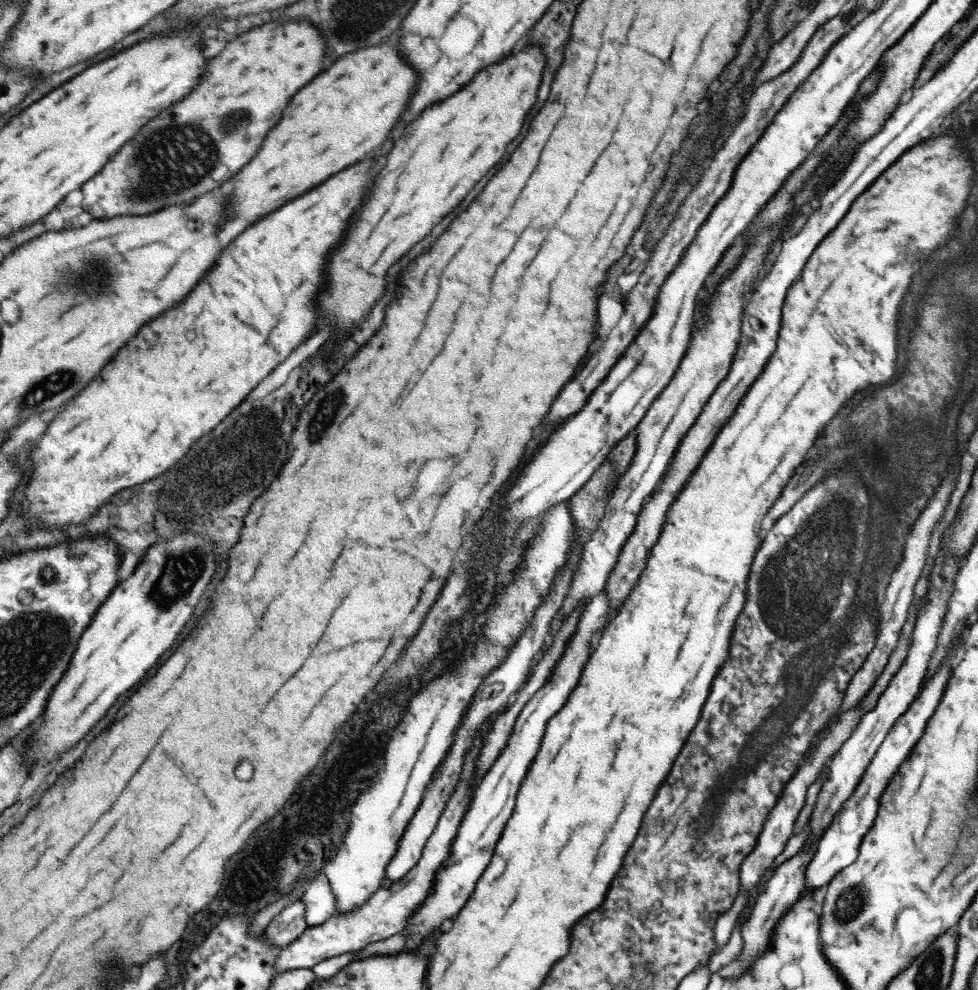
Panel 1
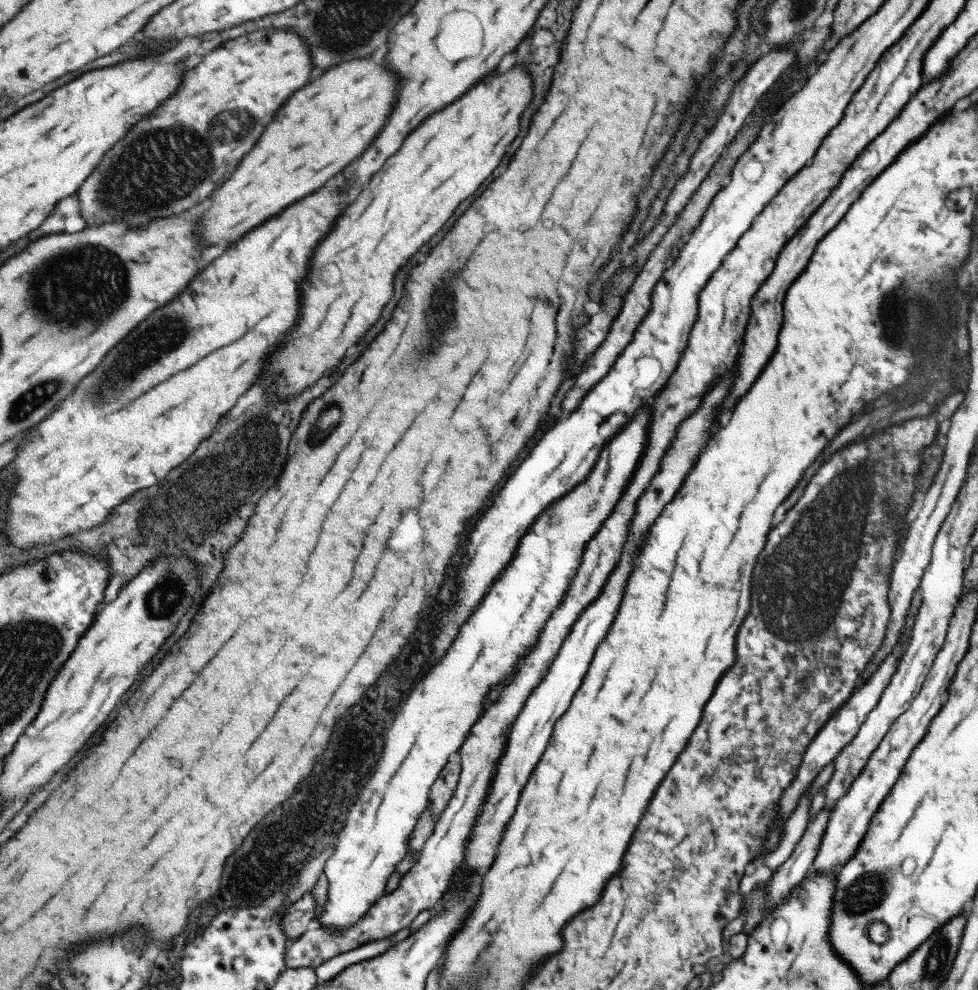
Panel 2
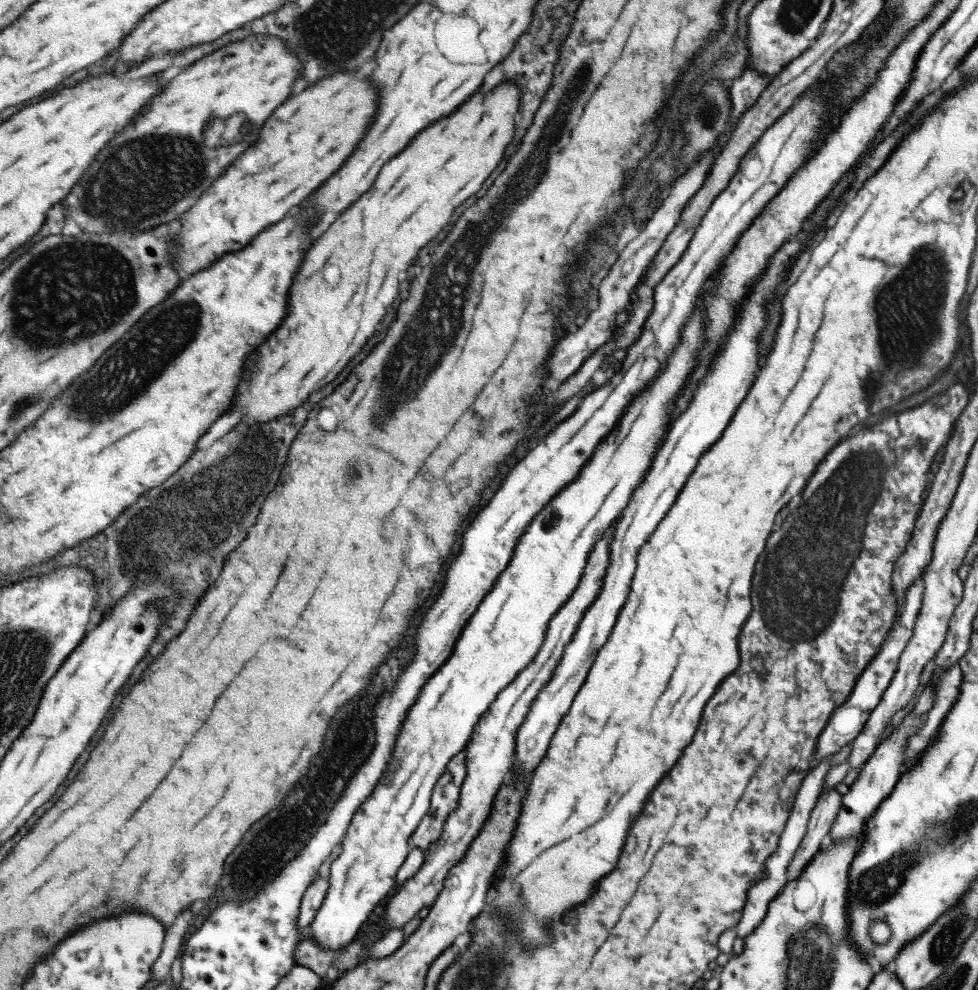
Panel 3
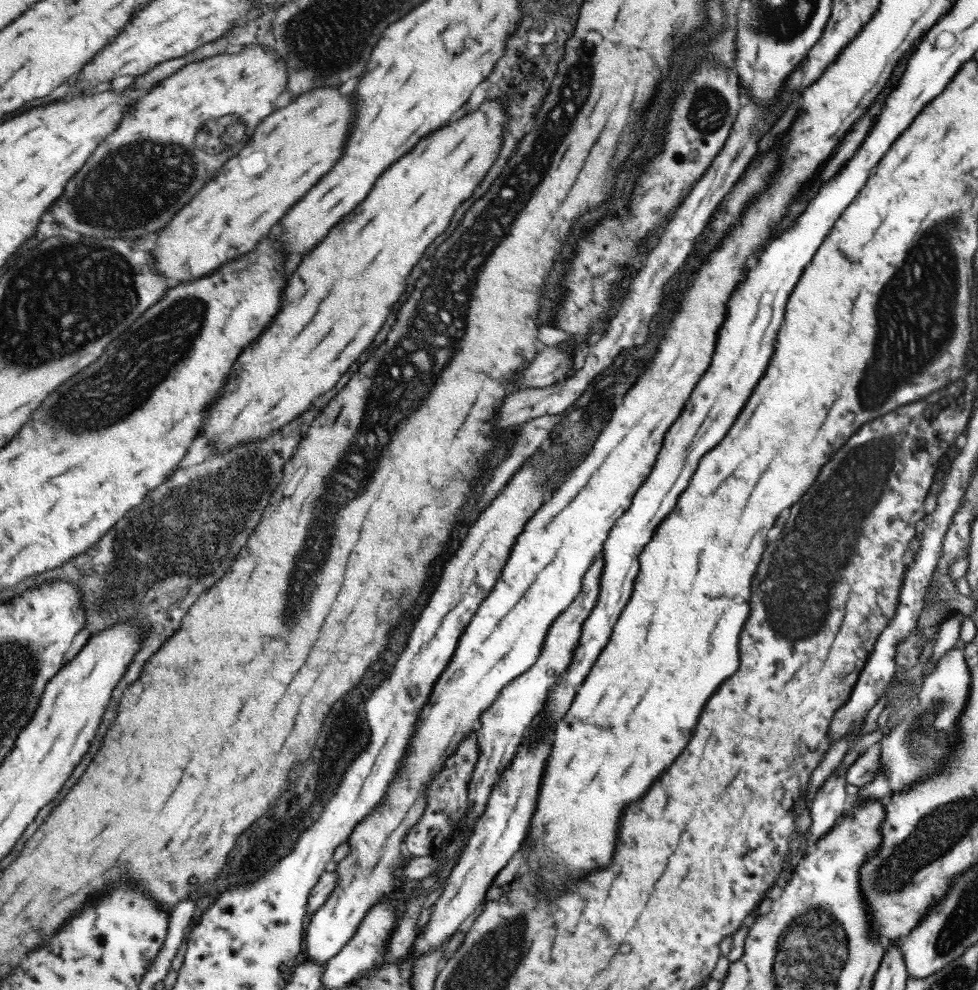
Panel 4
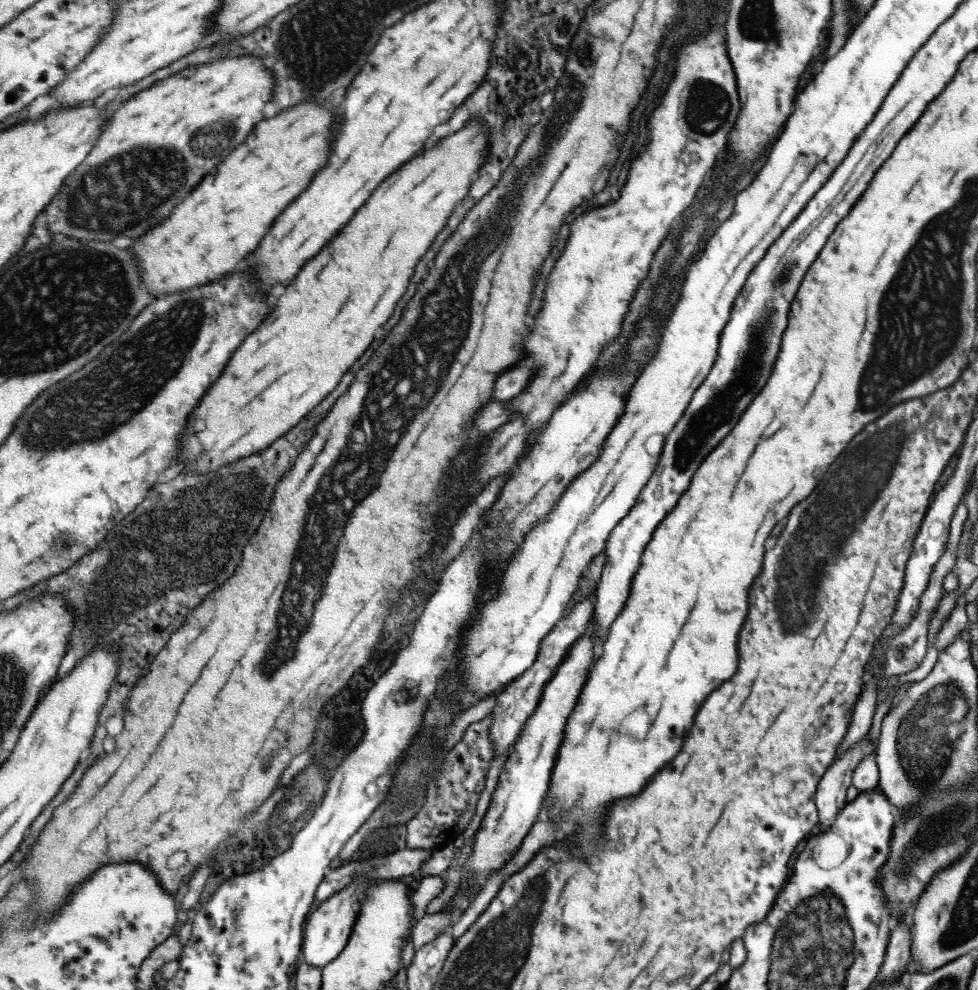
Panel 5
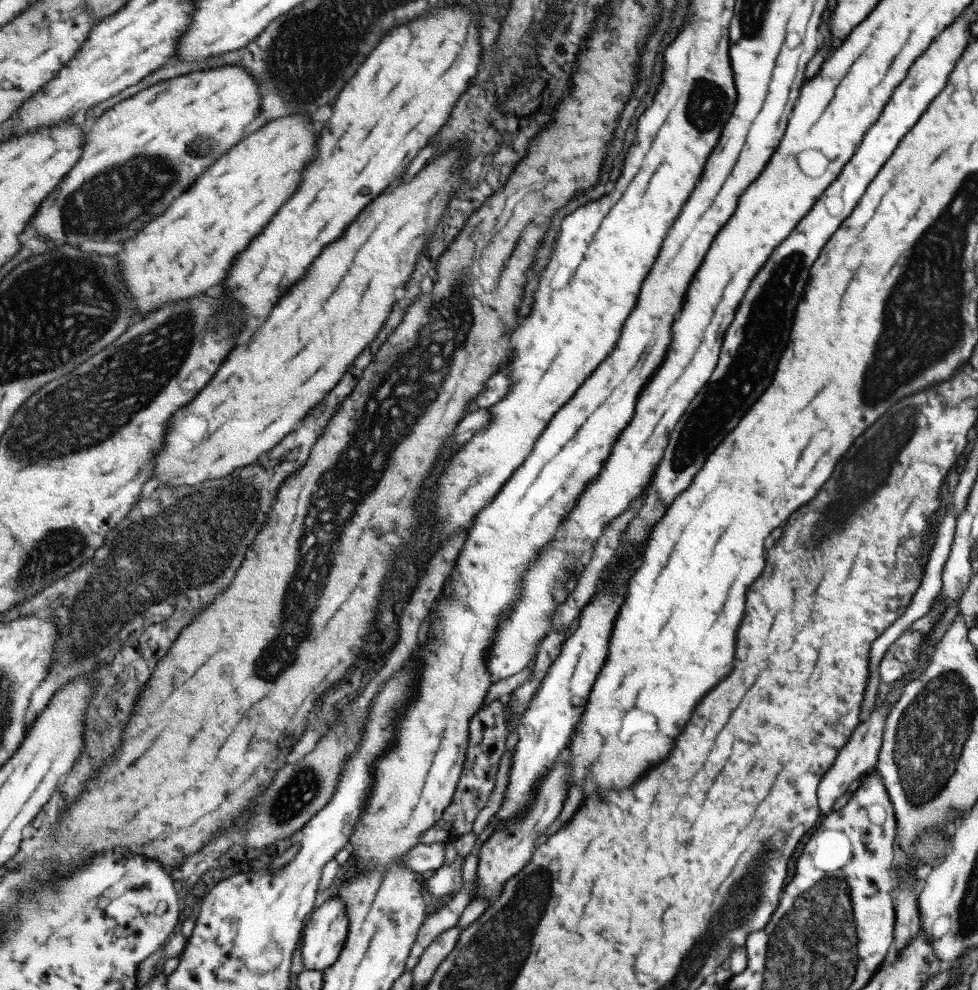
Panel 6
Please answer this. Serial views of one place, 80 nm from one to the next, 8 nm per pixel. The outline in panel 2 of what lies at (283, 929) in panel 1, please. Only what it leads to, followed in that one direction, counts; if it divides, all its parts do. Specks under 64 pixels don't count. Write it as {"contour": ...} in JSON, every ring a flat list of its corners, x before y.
{"contour":[[313,892,305,893,288,909,288,914,284,916,284,931,291,941,305,934,314,926,314,918,317,916,317,898]]}

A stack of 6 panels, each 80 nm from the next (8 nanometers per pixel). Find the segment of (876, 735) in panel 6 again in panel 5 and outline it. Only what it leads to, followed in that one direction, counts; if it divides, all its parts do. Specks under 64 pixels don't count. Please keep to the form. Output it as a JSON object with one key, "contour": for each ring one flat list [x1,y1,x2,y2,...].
{"contour":[[865,734,824,770,814,792,819,830,833,822,837,811,843,808,847,802,845,790,851,786,850,778,855,767,862,758,874,754,875,747,876,742,870,741]]}

